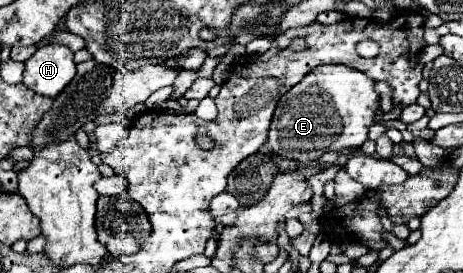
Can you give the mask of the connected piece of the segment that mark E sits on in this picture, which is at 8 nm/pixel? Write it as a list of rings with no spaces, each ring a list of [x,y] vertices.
[[[319,66],[313,68],[299,84],[295,84],[277,104],[267,148],[283,158],[291,158],[303,164],[319,158],[319,152],[359,148],[369,126],[375,124],[375,114],[379,110],[379,94],[375,92],[375,80],[367,74],[347,68],[347,66]]]

